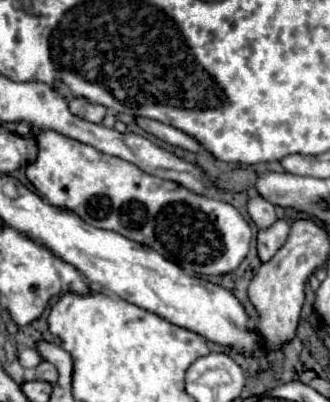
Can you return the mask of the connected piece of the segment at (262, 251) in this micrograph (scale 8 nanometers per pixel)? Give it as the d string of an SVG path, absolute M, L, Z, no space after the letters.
M277 220L271 228L261 230L257 236L257 250L261 262L269 262L277 254L277 250L285 244L287 236L289 236L289 224L285 220Z

